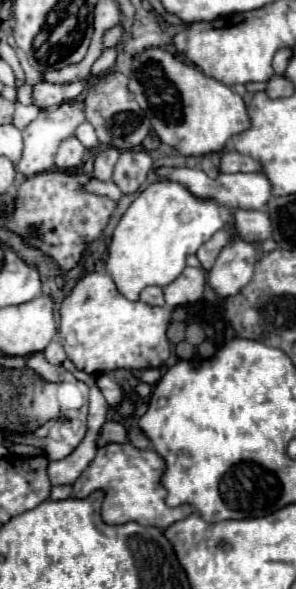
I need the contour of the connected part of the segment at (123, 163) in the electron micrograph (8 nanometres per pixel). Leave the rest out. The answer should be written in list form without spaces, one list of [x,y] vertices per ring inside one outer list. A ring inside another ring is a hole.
[[[146,150],[122,152],[112,174],[112,182],[122,190],[122,194],[136,192],[140,184],[146,180],[150,168],[152,168],[152,158]]]

